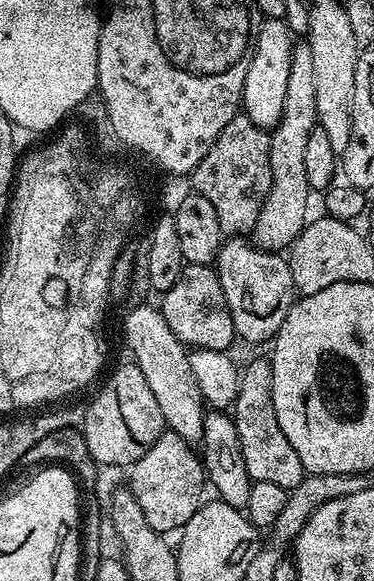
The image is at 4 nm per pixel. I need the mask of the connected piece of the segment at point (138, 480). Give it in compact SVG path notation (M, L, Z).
M164 430L157 441L129 469L131 483L129 490L133 497L137 497L137 505L141 505L145 518L153 529L164 533L178 532L197 513L199 504L204 502L203 487L205 491L205 472L202 458L197 454L192 444L184 441L176 431Z

